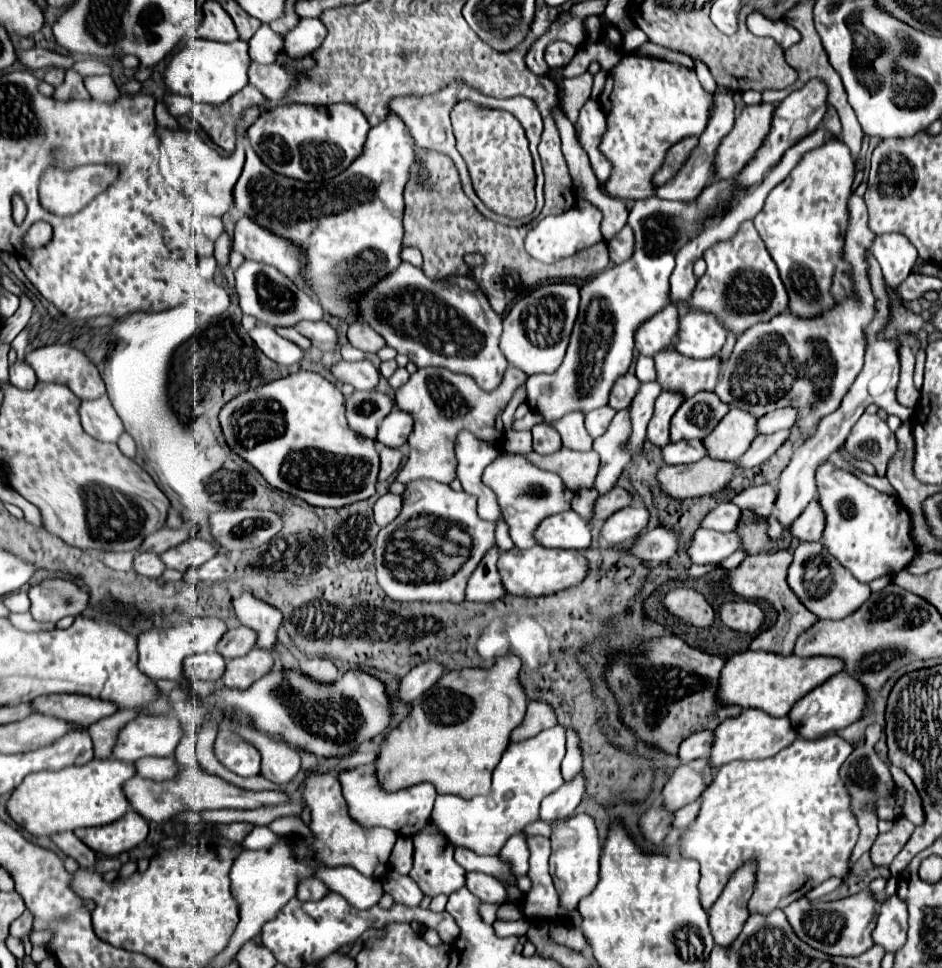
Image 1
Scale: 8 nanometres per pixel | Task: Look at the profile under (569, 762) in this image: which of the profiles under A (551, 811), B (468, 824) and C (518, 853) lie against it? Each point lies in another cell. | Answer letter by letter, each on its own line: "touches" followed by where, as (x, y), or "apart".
A: touches (573, 778)
B: touches (563, 756)
C: apart

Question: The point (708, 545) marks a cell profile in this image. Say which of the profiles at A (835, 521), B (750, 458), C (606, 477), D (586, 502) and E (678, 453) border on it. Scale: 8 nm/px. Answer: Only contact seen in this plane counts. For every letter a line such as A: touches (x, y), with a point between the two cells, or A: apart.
A: apart
B: apart
C: apart
D: apart
E: apart

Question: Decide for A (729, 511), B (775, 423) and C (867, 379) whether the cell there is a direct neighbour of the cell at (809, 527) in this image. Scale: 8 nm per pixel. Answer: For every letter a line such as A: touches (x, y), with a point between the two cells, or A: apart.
A: apart
B: apart
C: touches (800, 513)

